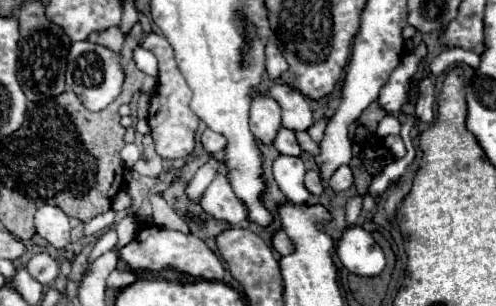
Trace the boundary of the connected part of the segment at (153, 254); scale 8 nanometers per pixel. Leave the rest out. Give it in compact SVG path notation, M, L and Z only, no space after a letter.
M147 226L143 228L135 240L131 240L119 254L131 270L163 270L163 268L173 268L177 272L189 274L193 278L205 278L205 280L223 280L225 268L217 254L195 234L183 234L177 230L167 230L167 228L157 228L157 226Z

